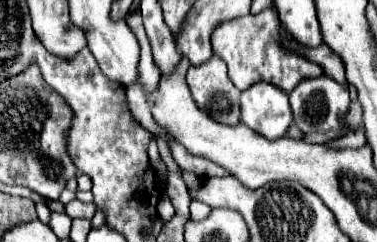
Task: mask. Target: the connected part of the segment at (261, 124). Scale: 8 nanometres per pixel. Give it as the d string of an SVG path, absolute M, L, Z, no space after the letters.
M266 81L246 89L240 107L242 123L270 141L284 137L294 121L286 91L278 91L278 87L272 87Z

